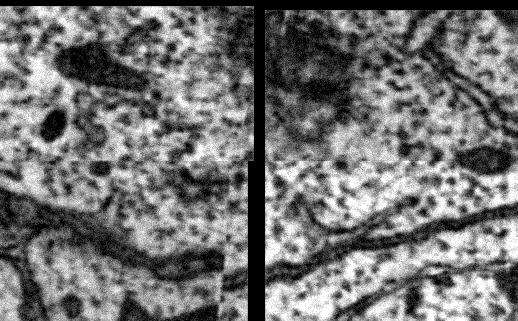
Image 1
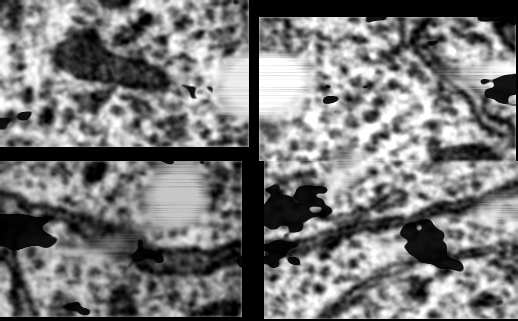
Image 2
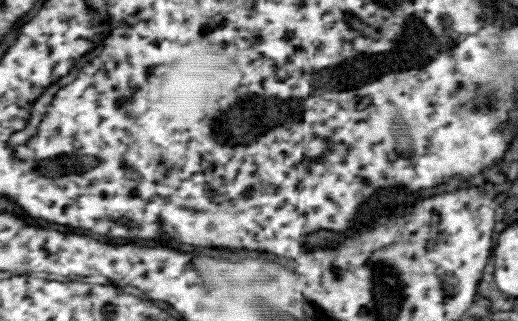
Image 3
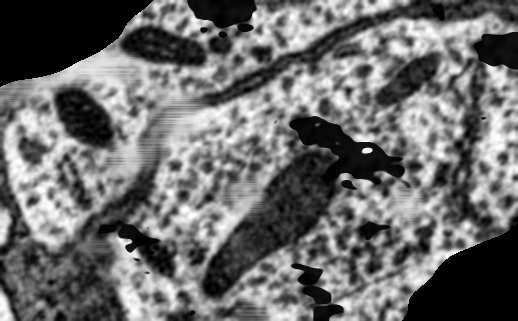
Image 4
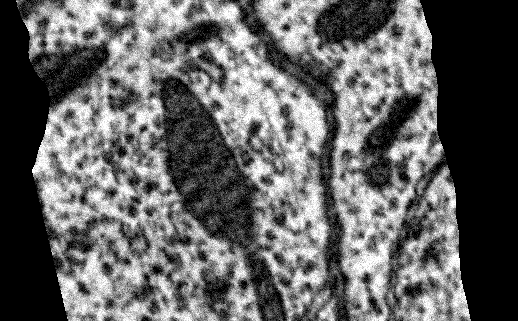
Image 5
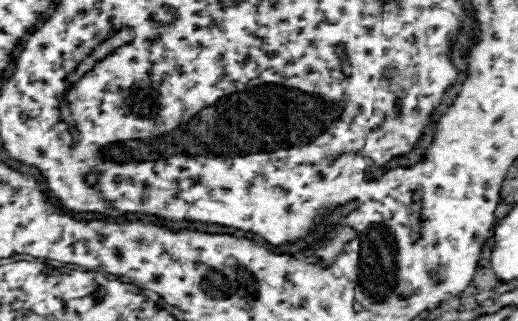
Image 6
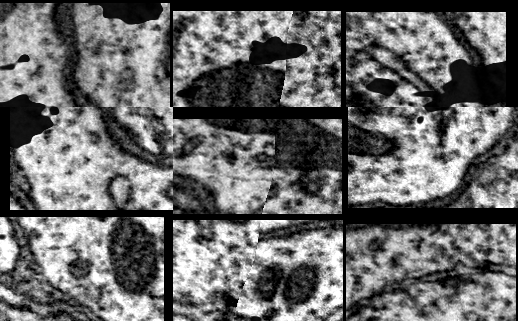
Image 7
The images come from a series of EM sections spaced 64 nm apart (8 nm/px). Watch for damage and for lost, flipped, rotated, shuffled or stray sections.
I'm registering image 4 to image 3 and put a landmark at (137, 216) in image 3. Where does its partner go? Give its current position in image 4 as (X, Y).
(338, 60)

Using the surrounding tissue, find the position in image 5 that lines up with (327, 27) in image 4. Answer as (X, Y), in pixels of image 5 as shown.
(357, 274)

